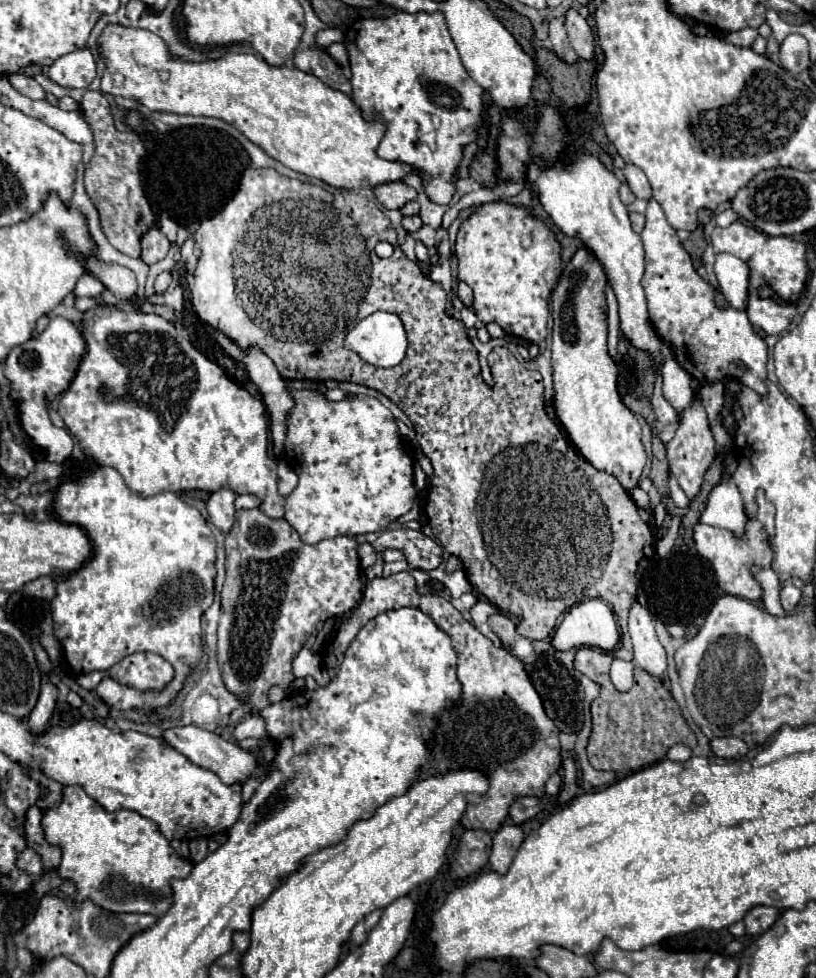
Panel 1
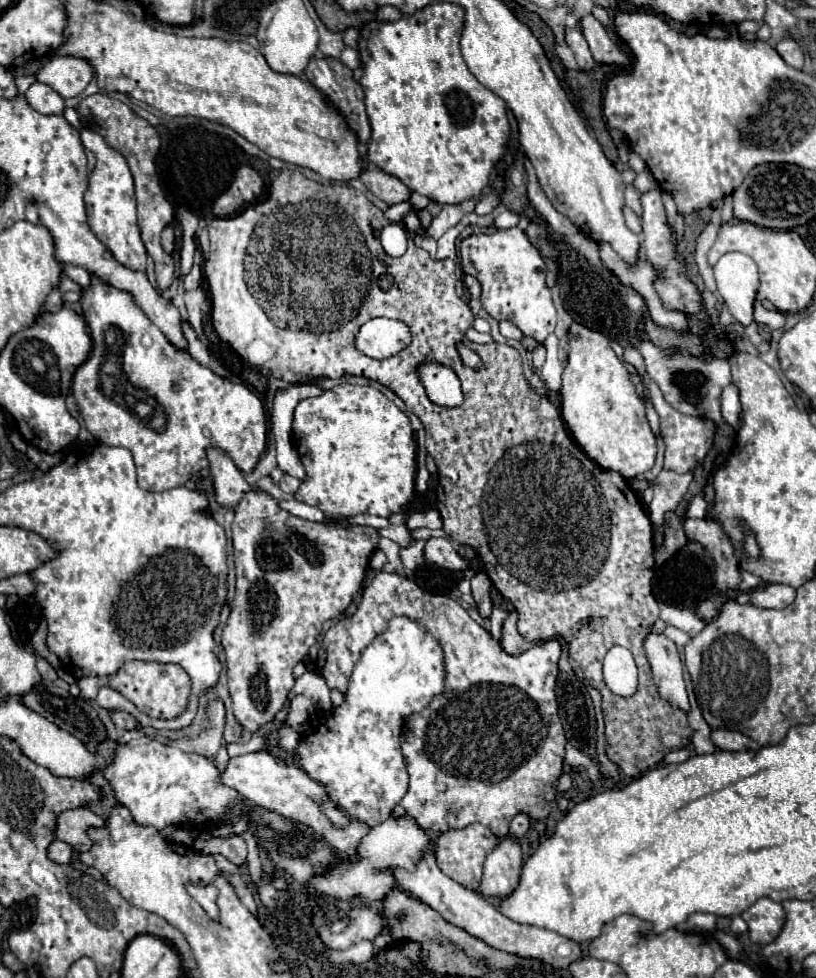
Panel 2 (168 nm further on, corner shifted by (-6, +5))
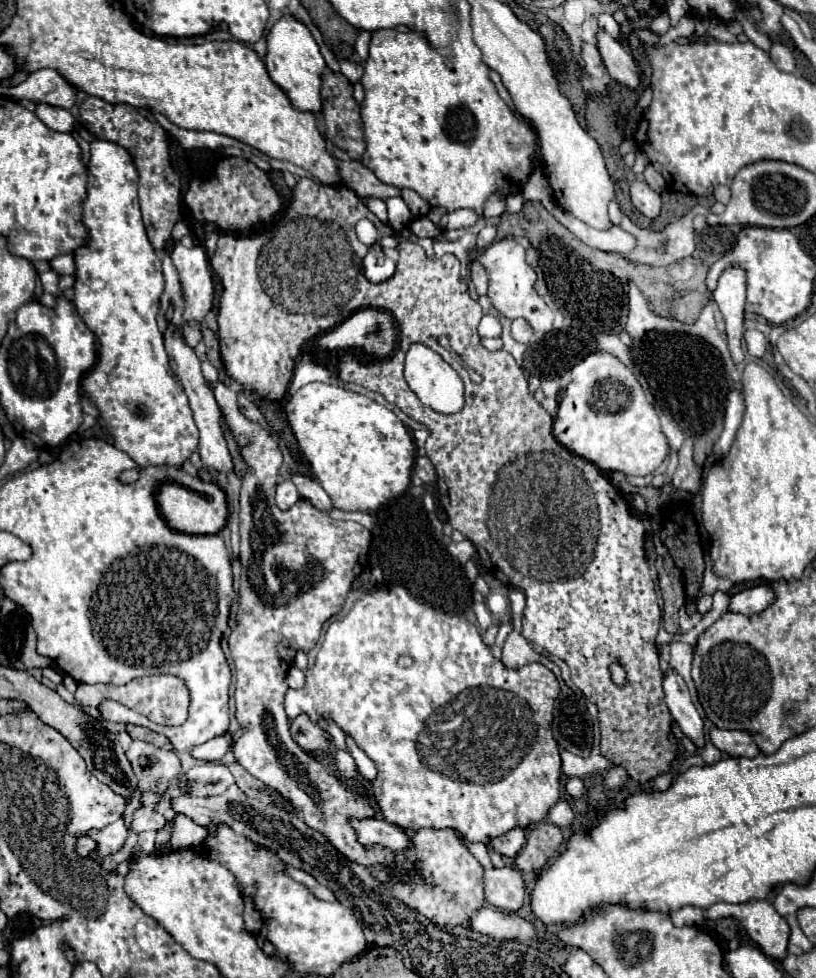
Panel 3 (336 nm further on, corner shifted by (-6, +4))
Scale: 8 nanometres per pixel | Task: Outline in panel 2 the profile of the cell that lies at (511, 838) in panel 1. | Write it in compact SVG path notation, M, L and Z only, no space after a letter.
M507 835L487 855L485 869L483 869L483 881L477 891L487 897L497 897L497 899L507 897L519 883L521 865L523 865L521 845L515 837Z

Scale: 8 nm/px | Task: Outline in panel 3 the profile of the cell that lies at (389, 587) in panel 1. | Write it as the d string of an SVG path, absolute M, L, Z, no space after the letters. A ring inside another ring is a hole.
M391 586L391 588L377 588L373 592L367 592L363 598L359 598L351 612L343 616L341 620L335 620L329 624L325 632L325 640L315 666L305 672L307 674L307 684L301 690L289 690L285 696L285 710L289 720L293 720L299 714L307 714L311 720L317 724L321 722L323 716L329 716L345 734L351 734L357 746L375 762L379 774L375 782L371 784L371 792L381 808L381 814L387 822L397 824L405 830L419 830L419 828L457 828L469 842L489 842L513 828L527 828L537 822L543 822L545 816L549 814L549 808L557 804L561 796L561 758L559 758L559 748L557 742L551 734L551 720L553 720L553 704L555 698L559 696L559 684L553 676L551 670L547 670L541 664L527 664L519 670L507 670L501 660L497 660L491 650L483 644L481 634L477 632L477 626L463 620L461 616L451 616L445 612L439 612L427 604L421 604L415 600L403 586ZM327 648L343 648L343 660L337 662L335 654L331 654ZM399 656L411 656L413 664L409 668L397 666ZM389 678L399 678L405 680L407 688L403 692L397 692L391 684Z

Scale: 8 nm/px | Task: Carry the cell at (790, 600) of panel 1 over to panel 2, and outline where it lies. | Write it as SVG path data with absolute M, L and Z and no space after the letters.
M773 583L765 589L753 591L753 605L765 607L765 609L783 609L795 601L797 589L783 583Z

